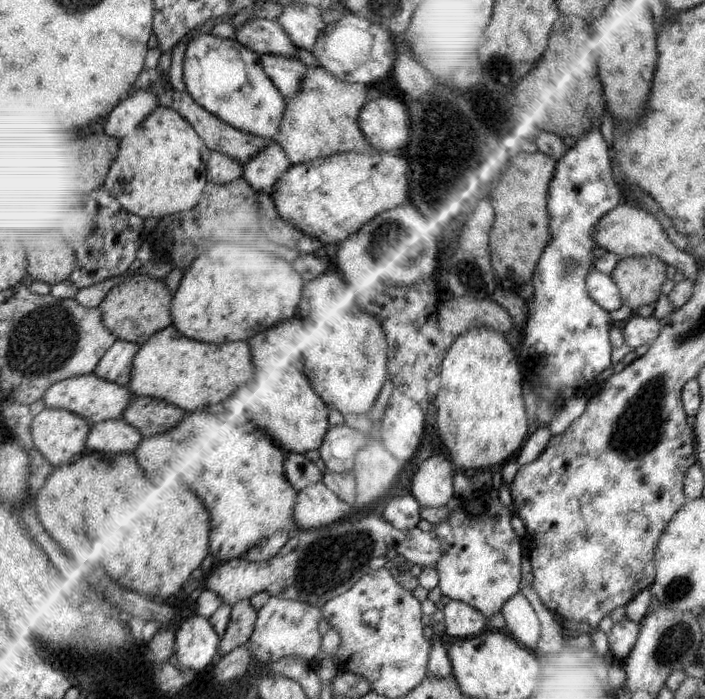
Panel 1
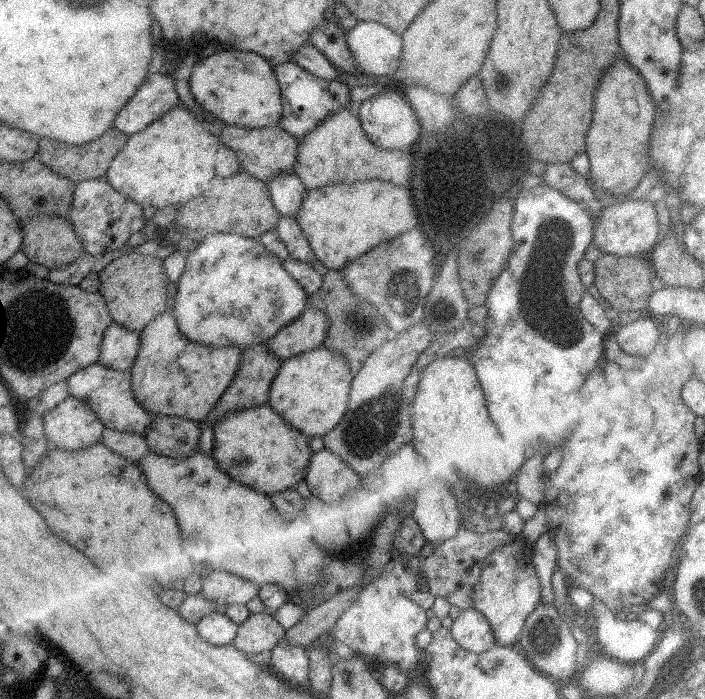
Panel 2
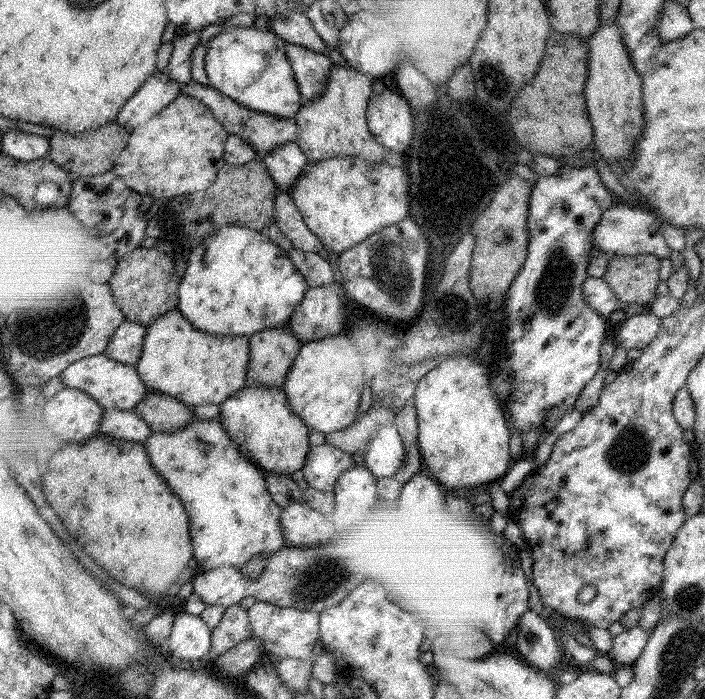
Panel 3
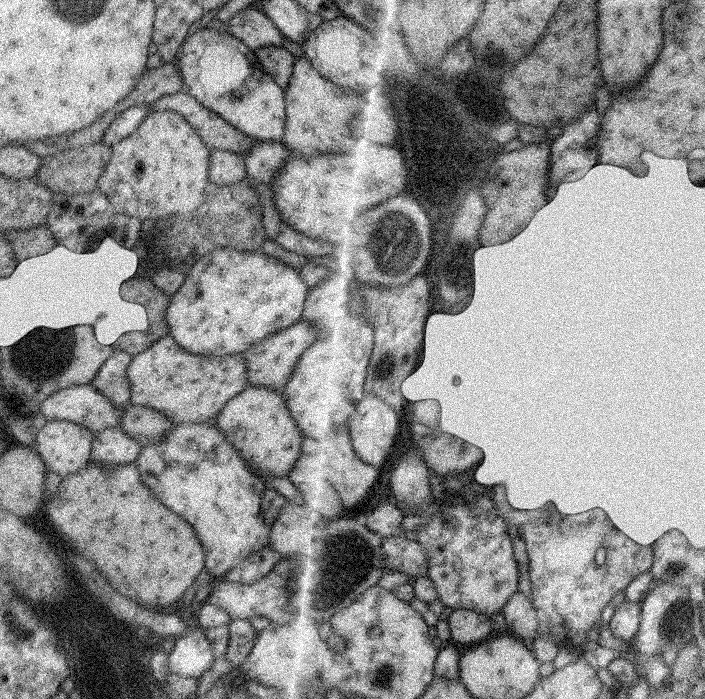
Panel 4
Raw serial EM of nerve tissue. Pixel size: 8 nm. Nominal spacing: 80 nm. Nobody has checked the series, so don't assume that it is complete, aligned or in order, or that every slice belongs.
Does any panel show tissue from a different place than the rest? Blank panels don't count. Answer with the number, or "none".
none

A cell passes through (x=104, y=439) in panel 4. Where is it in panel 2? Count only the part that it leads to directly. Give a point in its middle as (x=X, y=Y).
(x=134, y=446)

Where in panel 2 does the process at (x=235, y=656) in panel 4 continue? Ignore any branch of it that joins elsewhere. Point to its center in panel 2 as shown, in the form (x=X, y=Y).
(x=261, y=633)

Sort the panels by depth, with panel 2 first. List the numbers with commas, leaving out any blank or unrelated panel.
2, 3, 1, 4

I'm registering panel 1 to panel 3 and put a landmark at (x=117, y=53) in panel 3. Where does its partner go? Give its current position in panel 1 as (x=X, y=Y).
(x=110, y=54)

